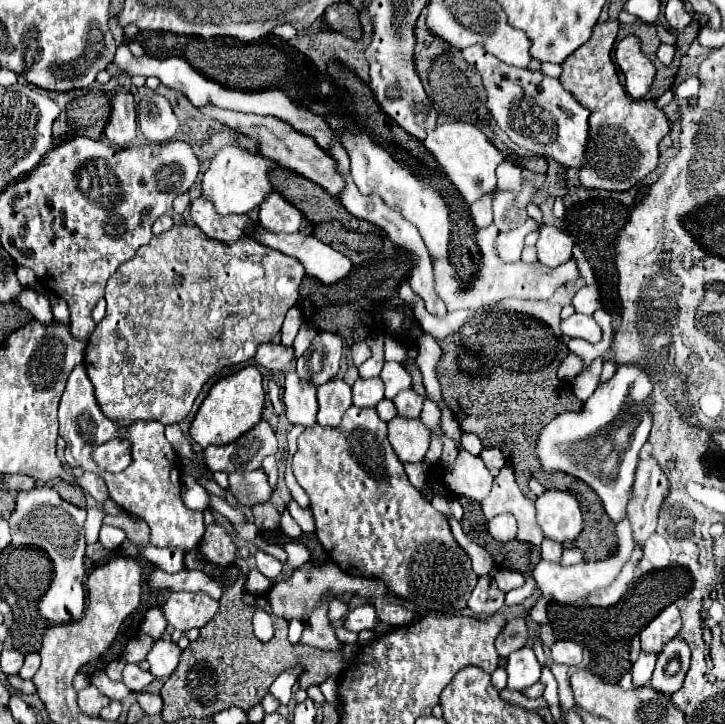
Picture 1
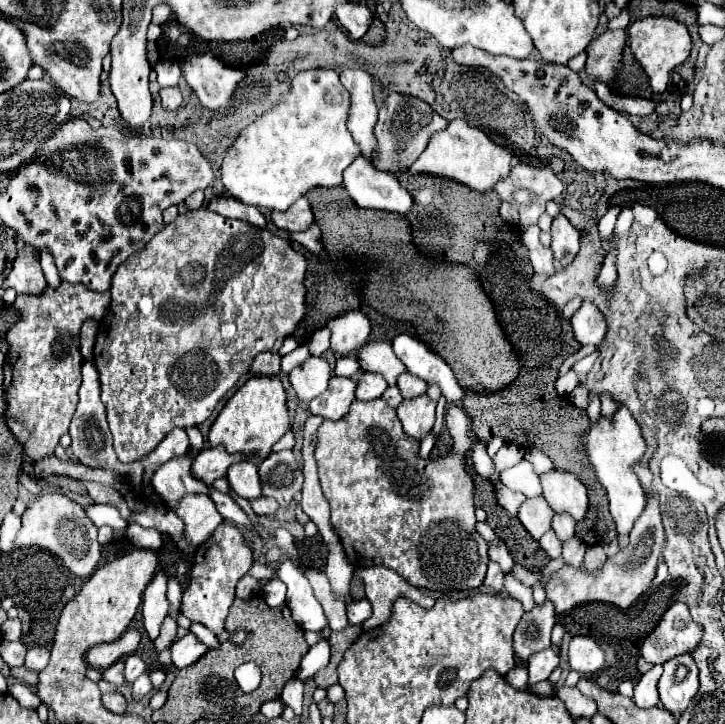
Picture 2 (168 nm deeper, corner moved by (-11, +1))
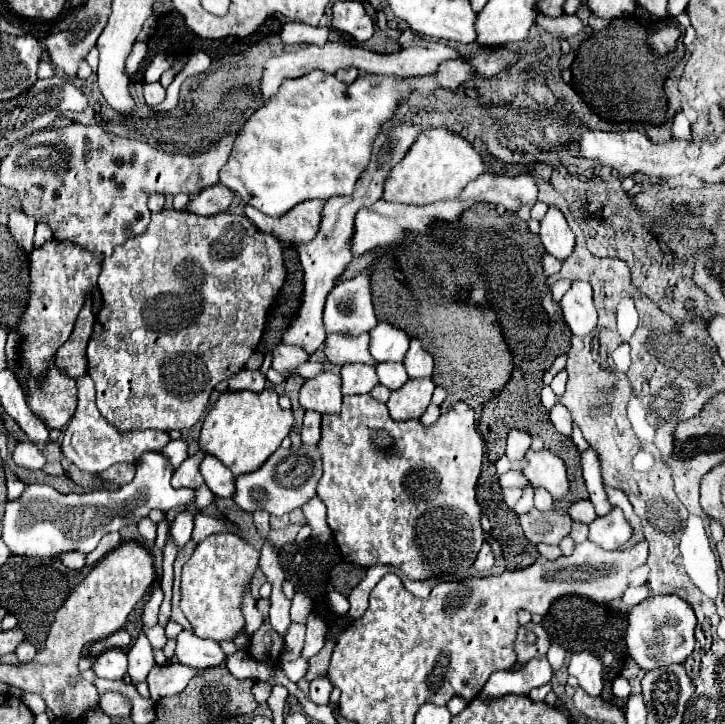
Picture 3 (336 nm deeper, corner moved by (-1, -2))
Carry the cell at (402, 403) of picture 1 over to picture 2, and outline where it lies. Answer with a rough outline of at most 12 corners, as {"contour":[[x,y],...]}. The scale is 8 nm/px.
{"contour":[[410,373],[400,377],[398,389],[404,399],[426,393],[424,381]]}

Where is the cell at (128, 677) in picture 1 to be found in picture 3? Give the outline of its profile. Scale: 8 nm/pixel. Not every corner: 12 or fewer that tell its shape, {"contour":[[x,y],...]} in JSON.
{"contour":[[120,648],[104,650],[92,662],[94,674],[120,680],[128,660]]}

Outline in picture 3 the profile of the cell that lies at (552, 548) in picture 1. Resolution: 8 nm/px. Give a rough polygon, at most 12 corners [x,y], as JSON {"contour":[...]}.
{"contour":[[534,488],[534,506],[552,508],[552,496],[544,488]]}

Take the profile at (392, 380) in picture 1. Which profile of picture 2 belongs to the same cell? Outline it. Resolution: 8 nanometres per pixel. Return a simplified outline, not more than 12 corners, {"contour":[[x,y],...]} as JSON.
{"contour":[[372,341],[360,351],[364,371],[380,373],[396,385],[404,363],[386,341]]}

